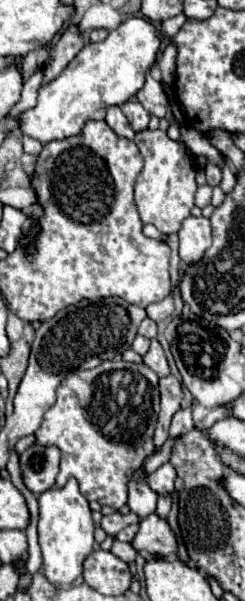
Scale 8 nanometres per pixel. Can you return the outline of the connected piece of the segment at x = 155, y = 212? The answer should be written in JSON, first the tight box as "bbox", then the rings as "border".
{"bbox":[134,129,196,235],"border":[[[144,129],[136,133],[134,143],[138,145],[144,157],[144,169],[136,179],[136,193],[134,193],[140,219],[142,223],[152,223],[162,233],[172,235],[180,229],[182,219],[190,215],[190,209],[194,205],[196,167],[192,155],[186,151],[186,147],[180,141],[172,141],[160,129],[154,131]]]}

